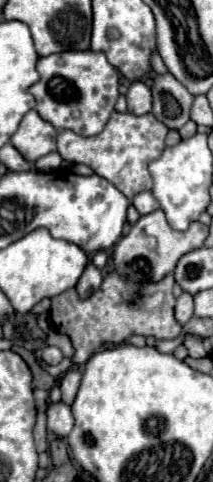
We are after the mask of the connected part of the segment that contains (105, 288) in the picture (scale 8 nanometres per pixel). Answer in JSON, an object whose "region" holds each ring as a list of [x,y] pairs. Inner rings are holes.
{"region":[[[115,269],[107,273],[107,277],[101,283],[101,289],[97,289],[87,299],[81,299],[75,289],[57,295],[51,301],[51,323],[59,333],[65,333],[75,349],[73,363],[83,365],[99,347],[103,345],[119,345],[127,341],[131,335],[143,335],[143,337],[155,337],[155,339],[175,339],[181,333],[181,325],[173,317],[175,297],[173,297],[173,275],[165,275],[157,283],[137,283],[123,275],[119,275]]]}

